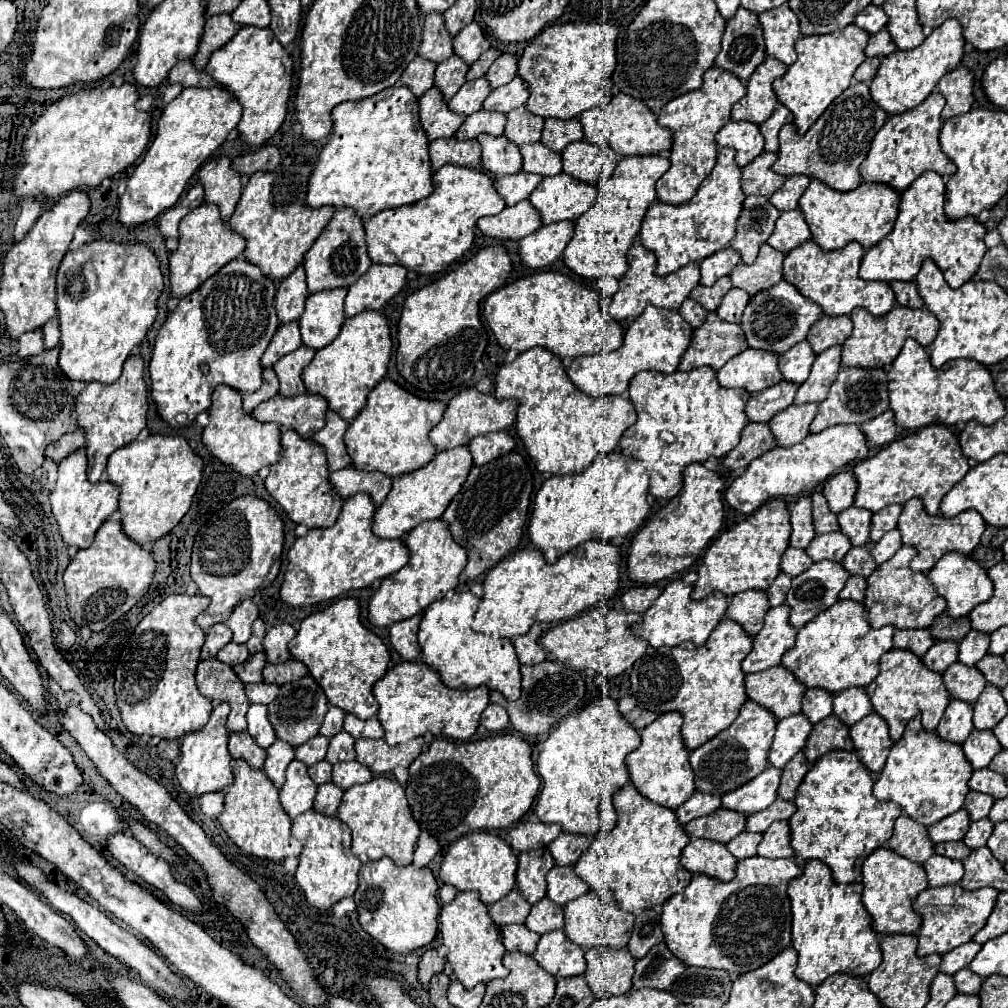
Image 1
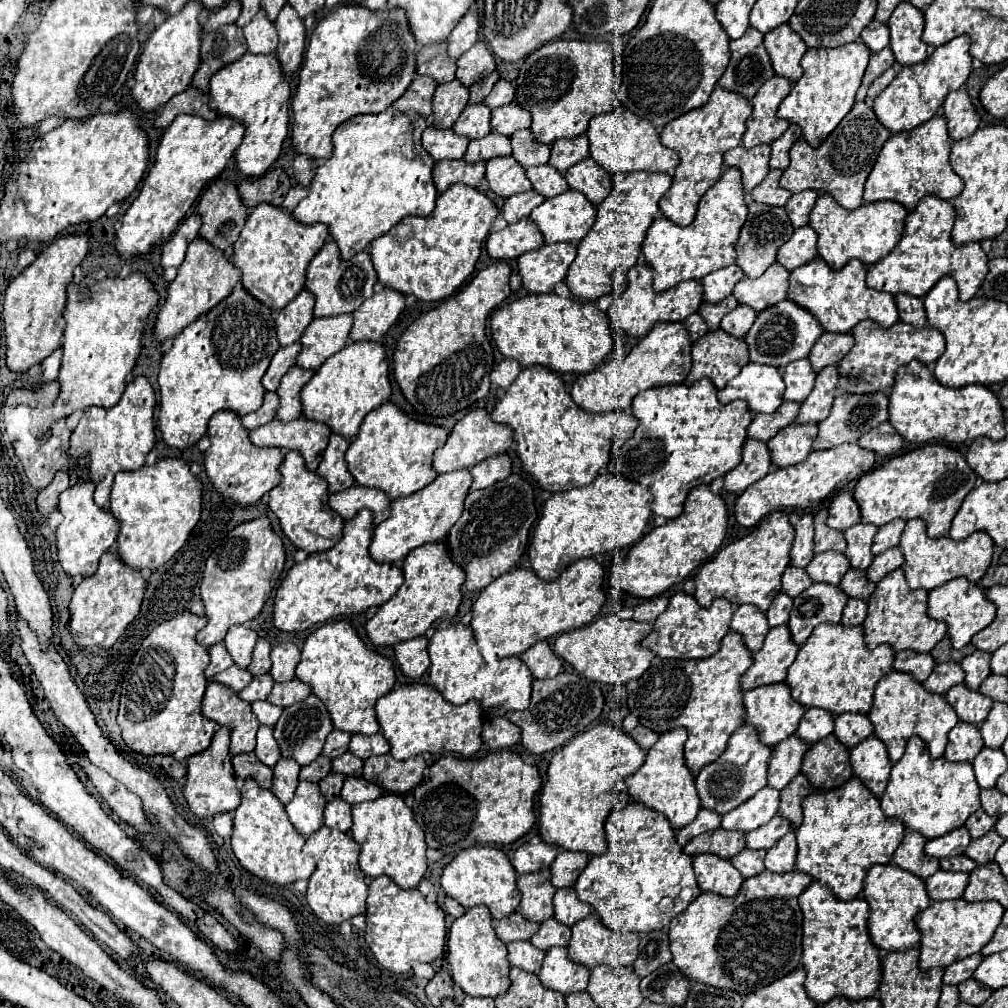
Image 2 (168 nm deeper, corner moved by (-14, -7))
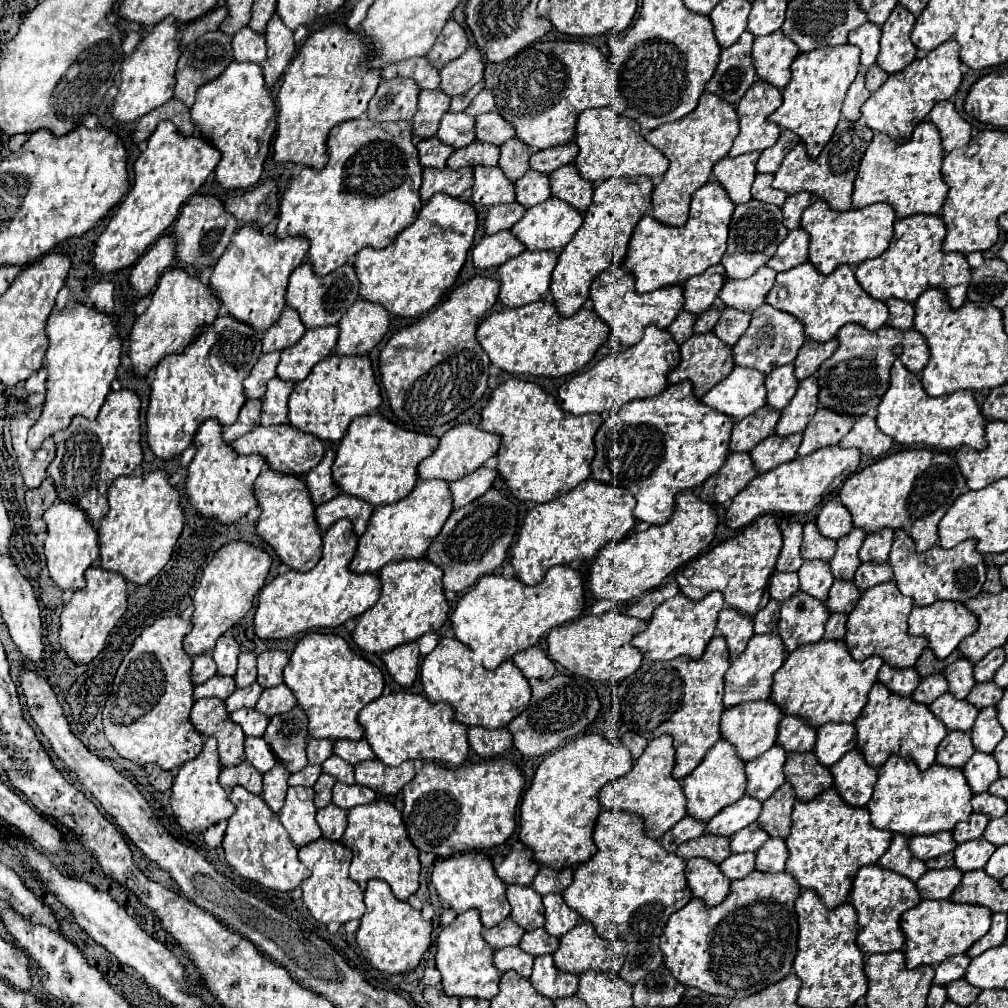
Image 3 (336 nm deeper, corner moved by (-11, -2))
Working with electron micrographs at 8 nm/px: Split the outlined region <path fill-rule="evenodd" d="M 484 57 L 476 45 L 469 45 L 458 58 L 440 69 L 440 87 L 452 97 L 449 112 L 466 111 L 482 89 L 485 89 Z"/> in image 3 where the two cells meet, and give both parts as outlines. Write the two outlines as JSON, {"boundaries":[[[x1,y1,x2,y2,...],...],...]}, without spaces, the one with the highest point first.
{"boundaries":[[[469,45,458,58,440,69,440,87,448,96,456,97,473,88,484,76,484,57,476,45]],[[485,79,478,81,473,88,468,90,468,92,452,97,449,112,456,113,466,111,468,105,472,102,472,100,474,100,475,96,482,91,482,89,485,89]]]}

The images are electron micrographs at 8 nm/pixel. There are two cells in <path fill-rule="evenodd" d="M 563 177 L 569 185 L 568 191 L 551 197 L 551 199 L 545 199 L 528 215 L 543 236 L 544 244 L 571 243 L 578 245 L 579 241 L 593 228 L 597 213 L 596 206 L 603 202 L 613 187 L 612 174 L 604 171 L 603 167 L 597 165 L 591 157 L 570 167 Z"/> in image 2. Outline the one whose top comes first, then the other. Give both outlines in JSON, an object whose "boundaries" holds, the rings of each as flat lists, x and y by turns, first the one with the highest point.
{"boundaries":[[[591,157,583,159,563,174,569,189,583,193,583,196,597,206,609,195,613,187,612,174,604,171]],[[568,189,562,195,545,199,528,216,543,236,544,244,578,245,593,228,596,213,596,206,583,193]]]}

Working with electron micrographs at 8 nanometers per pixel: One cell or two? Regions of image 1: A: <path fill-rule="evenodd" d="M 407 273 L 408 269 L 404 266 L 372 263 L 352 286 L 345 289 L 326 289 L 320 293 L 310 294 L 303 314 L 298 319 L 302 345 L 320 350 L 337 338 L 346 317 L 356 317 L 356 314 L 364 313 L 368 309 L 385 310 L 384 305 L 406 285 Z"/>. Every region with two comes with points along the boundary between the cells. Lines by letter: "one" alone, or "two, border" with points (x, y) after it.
A: two, border (348, 288), (343, 301), (346, 316)

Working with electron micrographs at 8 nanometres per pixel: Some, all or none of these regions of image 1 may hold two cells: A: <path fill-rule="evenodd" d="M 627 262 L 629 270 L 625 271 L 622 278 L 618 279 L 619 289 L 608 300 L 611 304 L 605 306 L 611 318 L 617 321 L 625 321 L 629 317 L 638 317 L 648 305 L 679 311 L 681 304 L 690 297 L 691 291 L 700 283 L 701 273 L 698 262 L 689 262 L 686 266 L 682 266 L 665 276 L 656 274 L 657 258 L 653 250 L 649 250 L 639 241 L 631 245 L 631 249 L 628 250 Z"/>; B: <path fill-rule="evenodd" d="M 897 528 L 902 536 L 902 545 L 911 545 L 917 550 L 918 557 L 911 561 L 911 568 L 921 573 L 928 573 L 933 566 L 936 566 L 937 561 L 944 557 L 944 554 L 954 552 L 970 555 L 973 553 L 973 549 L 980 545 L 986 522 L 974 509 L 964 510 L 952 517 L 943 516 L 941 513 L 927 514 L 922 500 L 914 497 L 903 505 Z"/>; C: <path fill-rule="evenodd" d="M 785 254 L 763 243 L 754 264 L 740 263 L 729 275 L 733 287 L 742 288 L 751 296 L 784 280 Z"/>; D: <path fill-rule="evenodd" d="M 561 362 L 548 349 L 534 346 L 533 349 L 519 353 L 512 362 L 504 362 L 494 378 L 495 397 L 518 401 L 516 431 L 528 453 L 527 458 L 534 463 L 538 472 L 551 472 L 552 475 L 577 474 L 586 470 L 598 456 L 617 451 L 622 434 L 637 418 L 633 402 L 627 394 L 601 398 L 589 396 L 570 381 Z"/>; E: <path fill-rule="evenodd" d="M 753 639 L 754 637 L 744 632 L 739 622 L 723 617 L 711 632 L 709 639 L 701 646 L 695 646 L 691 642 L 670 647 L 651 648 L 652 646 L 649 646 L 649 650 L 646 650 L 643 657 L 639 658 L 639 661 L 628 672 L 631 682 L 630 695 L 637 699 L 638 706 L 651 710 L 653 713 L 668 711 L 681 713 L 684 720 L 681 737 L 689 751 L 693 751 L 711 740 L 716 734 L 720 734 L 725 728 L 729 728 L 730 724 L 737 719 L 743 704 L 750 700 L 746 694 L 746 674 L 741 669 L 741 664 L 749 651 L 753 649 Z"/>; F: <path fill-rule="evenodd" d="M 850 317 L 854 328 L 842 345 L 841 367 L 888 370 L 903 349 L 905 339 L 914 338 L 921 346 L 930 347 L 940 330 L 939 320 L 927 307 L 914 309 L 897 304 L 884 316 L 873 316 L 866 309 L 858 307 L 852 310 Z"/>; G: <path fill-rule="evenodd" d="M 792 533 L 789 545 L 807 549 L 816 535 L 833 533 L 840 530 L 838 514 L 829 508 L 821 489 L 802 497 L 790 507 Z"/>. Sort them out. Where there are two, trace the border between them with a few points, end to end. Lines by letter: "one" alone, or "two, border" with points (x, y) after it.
A: one
B: one
C: one
D: one
E: one
F: one
G: two, border (809, 494), (812, 505), (813, 528), (816, 534)

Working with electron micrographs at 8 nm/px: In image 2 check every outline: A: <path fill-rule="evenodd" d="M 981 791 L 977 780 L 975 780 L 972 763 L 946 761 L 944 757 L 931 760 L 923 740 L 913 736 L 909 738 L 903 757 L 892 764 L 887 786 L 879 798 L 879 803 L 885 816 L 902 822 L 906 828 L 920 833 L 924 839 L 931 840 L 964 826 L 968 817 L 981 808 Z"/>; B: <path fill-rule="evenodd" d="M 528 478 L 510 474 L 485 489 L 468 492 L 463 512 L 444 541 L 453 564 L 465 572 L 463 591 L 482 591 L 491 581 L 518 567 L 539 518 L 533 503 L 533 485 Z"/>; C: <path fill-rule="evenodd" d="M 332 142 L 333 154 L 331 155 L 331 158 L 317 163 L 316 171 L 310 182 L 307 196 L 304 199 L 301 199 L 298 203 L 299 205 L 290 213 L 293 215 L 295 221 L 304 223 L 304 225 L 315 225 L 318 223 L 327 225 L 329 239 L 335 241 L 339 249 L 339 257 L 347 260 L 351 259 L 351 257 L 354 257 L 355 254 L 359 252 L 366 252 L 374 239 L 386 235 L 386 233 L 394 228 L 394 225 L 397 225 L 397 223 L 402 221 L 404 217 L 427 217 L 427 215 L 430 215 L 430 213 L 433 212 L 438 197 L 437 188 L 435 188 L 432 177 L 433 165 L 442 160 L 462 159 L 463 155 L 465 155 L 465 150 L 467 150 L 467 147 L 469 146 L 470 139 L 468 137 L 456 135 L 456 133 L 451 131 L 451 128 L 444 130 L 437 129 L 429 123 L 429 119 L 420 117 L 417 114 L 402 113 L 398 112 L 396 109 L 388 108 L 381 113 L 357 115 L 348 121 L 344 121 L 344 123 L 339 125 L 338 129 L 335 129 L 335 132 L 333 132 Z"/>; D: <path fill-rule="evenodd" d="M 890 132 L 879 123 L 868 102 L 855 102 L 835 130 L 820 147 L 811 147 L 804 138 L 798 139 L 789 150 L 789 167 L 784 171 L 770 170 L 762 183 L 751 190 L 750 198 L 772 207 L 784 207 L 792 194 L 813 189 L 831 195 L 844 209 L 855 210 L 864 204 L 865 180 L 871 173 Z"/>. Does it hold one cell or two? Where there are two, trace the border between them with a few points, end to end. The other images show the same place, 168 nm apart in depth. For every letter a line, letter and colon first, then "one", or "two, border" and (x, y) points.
A: one
B: one
C: two, border (429, 123), (421, 133), (421, 143), (435, 162)
D: two, border (782, 171), (778, 183), (792, 193)

